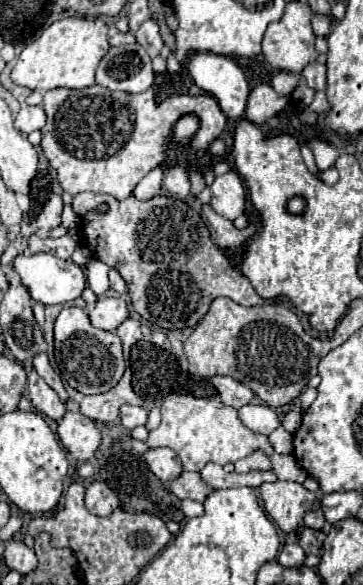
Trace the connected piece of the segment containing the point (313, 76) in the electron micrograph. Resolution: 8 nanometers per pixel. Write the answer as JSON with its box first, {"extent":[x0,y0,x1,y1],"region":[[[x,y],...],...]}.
{"extent":[303,62,327,90],"region":[[[311,62],[303,70],[303,78],[305,78],[305,82],[307,82],[309,88],[313,88],[313,90],[325,90],[325,86],[327,86],[327,82],[325,82],[325,64]]]}

